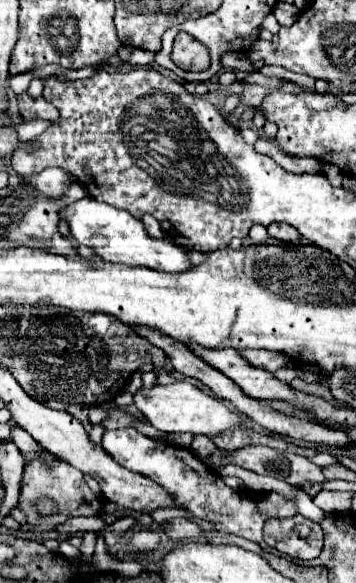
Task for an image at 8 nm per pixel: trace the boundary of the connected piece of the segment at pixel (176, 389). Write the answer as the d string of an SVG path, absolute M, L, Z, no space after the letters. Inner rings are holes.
M173 382L169 386L155 384L151 388L141 386L133 394L137 410L161 432L191 432L191 434L219 434L227 428L239 426L241 418L231 412L219 398L205 394L189 382Z

